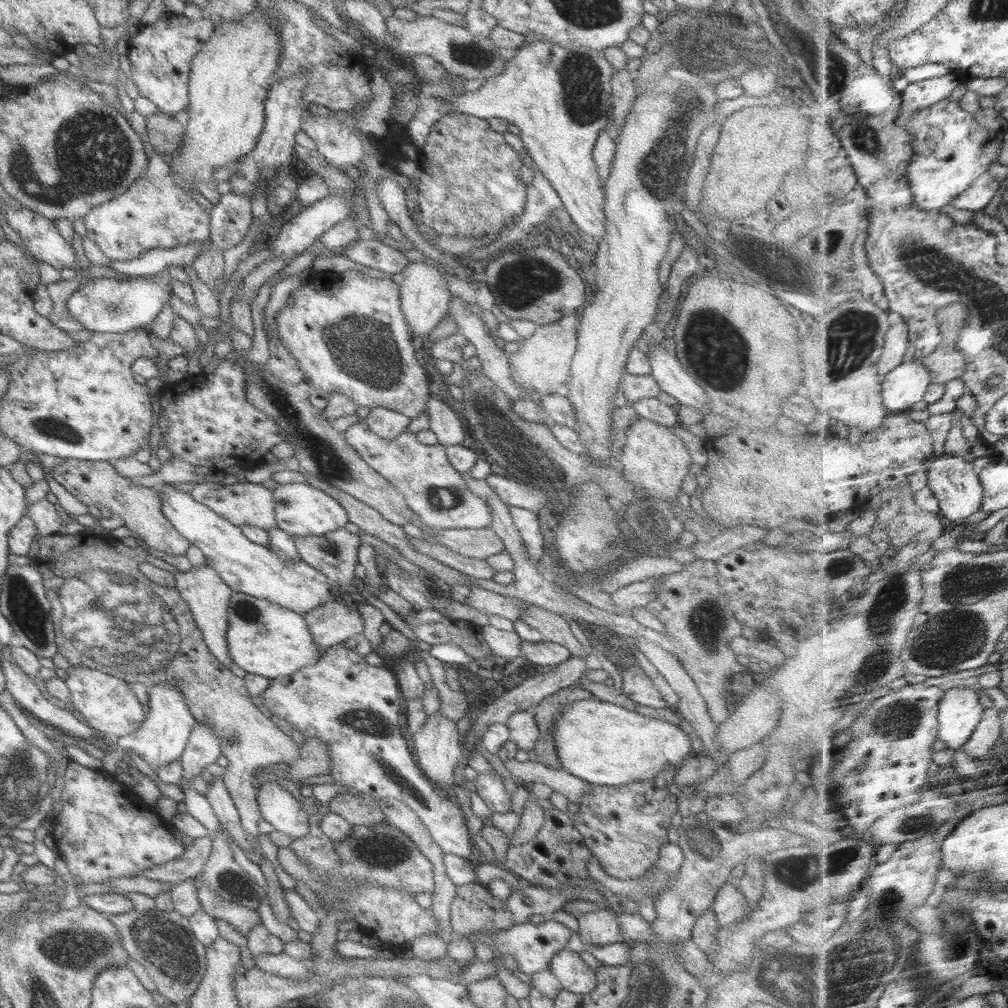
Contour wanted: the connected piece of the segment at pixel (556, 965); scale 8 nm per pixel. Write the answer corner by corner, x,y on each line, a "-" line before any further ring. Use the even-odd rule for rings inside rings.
567,948
551,957
549,972
558,980
560,988
569,993
587,996
595,989
593,970
579,959
578,954

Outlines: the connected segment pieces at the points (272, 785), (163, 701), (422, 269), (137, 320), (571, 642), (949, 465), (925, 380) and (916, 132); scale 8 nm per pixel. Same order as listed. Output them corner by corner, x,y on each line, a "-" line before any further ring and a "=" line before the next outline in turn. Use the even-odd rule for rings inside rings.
277,782
264,783
256,803
260,818
291,840
303,838
308,831
308,812
302,804
=
164,682
152,684
147,687
147,698
147,715
144,720
131,734
118,737
114,747
131,750
147,764
149,769
153,769
178,760
188,741
189,732
195,725
195,719
174,684
164,684
=
409,261
399,273
389,276
389,279
398,286
400,311
404,316
408,333
416,343
426,341
429,332
446,316
448,309
450,293
446,289
447,282
443,278
443,272
423,262
=
130,277
129,280
117,279
117,278
95,278
87,281
80,289
78,288
71,296
66,300
67,312
74,318
74,322
81,324
82,328
89,330
90,332
107,333
107,334
117,334
122,332
127,332
133,329
145,326
145,324
150,324
155,318
156,314
163,308
164,304
169,304
169,293
172,292
170,289
169,279
161,279
159,277
=
531,605
520,612
518,619
522,620
529,628
536,630
542,636
543,641
563,646
570,652
571,657
585,659
586,651
573,637
569,631
569,624
562,616
=
947,453
933,456
933,458
929,460
931,463
927,472
927,486
933,490
935,497
939,500
940,516
950,525
961,525
963,528
969,528
966,523
964,527
963,522
971,514
981,511
983,498
985,498
980,474
975,472
973,464
969,464
963,458
955,458
=
918,359
903,363
886,375
882,383
885,408
890,414
911,410
924,400
931,383
930,370
=
943,100
930,108
913,113
905,127
913,134
914,158
906,170
906,180
914,193
915,204
936,211
971,188
978,176
985,175
991,162
999,158
1001,141
995,142
1002,130
979,125
973,114
959,108
959,102

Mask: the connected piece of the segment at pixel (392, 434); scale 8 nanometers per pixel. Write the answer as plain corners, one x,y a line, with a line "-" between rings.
371,408
362,420
379,439
391,441
404,432
410,419
386,408

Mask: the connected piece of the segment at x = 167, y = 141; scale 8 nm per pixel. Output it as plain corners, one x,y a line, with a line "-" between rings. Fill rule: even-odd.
151,114
145,118
147,142
155,154
172,155
180,145
183,136
184,121
172,119
166,115

